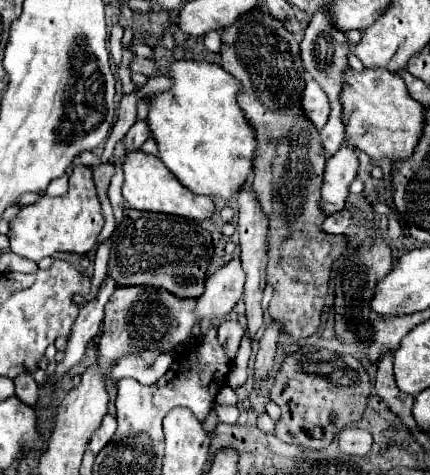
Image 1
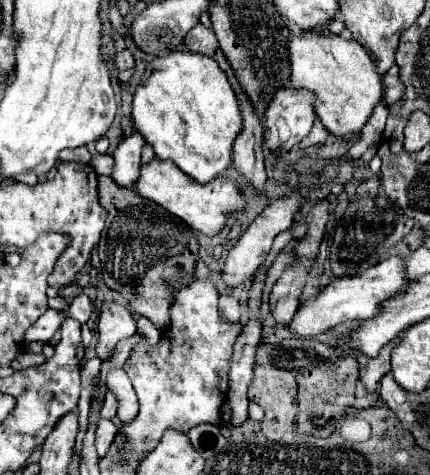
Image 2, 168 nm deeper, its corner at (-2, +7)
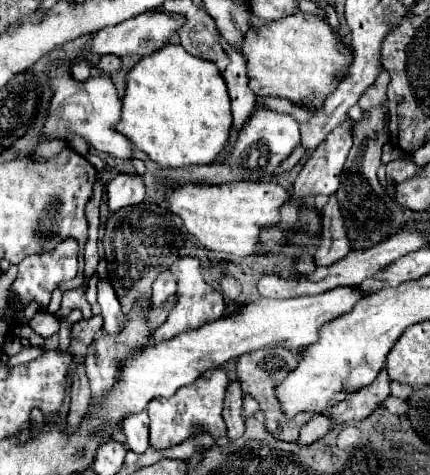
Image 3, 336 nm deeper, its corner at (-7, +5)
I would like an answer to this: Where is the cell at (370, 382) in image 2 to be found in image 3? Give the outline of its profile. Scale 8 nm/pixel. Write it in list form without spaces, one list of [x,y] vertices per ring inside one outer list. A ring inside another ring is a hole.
[[[386,369],[380,371],[380,375],[368,385],[360,387],[356,395],[348,395],[344,403],[338,403],[330,417],[336,423],[348,423],[348,421],[362,421],[366,419],[386,397],[390,395],[390,377],[386,375]]]

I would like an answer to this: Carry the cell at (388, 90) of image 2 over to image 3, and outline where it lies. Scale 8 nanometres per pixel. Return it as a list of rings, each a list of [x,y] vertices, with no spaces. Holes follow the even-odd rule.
[[[380,73],[374,87],[370,87],[358,101],[358,105],[366,111],[368,107],[376,107],[380,103],[386,103],[386,89],[388,89],[388,73]]]

